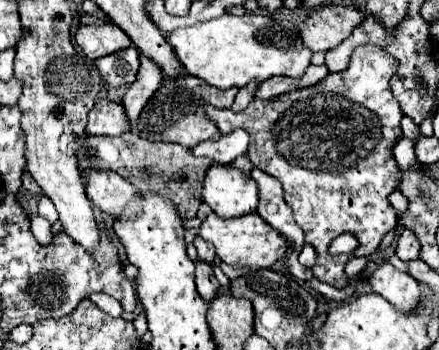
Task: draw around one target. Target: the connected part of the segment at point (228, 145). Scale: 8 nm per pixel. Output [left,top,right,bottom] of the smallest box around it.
[191,129,249,165]

